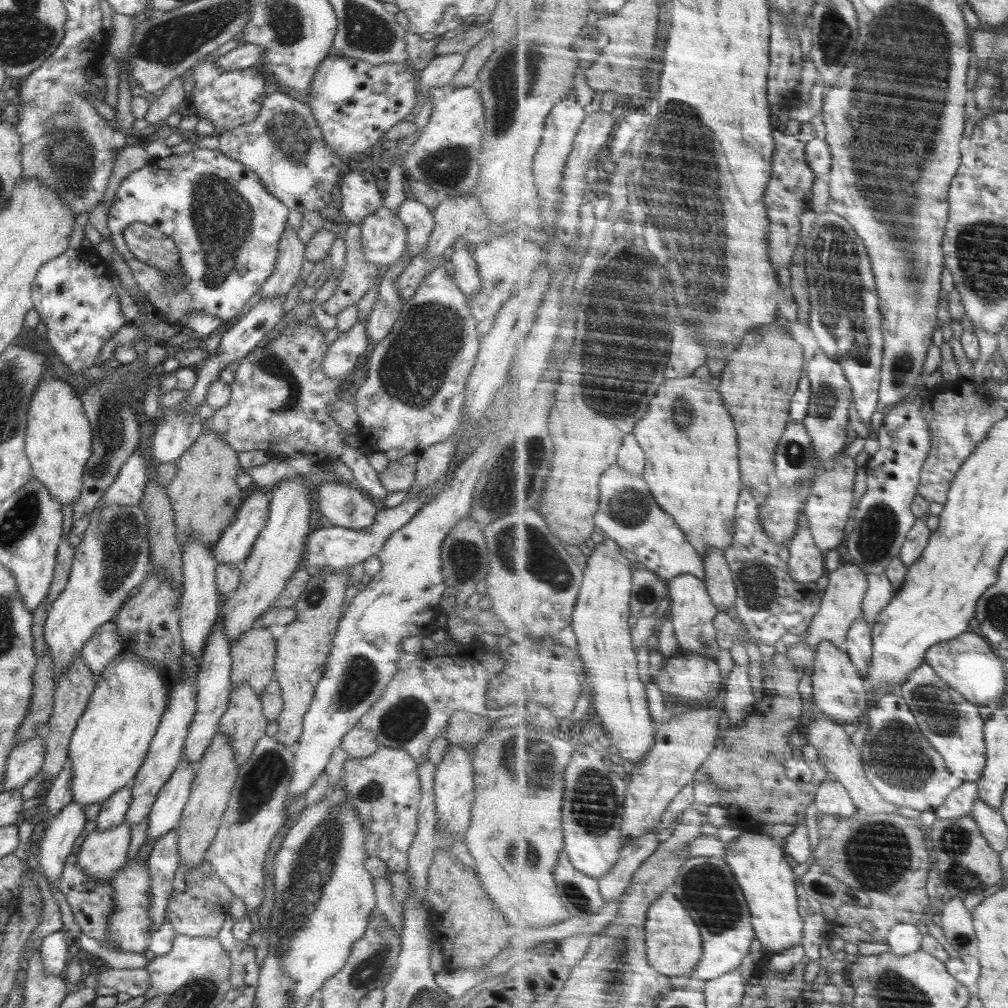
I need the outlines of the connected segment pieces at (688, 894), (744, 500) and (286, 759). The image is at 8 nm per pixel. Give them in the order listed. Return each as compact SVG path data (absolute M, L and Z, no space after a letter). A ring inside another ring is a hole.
M694 857L682 867L680 877L676 879L676 885L671 889L681 901L689 907L696 922L701 926L705 938L705 957L698 967L691 972L690 979L704 980L706 984L710 980L720 978L728 972L741 967L748 954L752 953L756 944L757 932L753 923L753 914L747 901L746 894L738 881L732 867L724 857Z
M744 490L738 506L736 536L727 548L726 556L731 564L739 590L737 610L748 628L748 637L758 644L760 641L775 645L786 634L802 636L808 633L823 604L822 592L816 584L800 584L791 574L789 561L778 555L779 547L760 524L760 504L752 492Z
M268 735L260 738L250 758L239 767L220 827L206 851L206 862L210 862L232 897L246 904L247 914L264 902L264 862L272 840L284 825L284 808L293 766L293 752L286 745Z

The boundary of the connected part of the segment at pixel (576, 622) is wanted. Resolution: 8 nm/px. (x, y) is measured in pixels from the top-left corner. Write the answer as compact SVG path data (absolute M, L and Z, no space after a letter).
M605 538L602 544L597 545L588 558L585 568L585 582L577 608L573 614L573 630L578 638L582 658L584 658L586 674L592 682L592 692L595 696L594 706L600 716L601 723L608 731L610 745L618 748L617 761L629 760L636 768L657 743L657 734L660 726L653 719L649 701L648 687L640 680L640 664L638 653L634 650L633 628L630 626L630 616L633 616L633 584L637 567L628 557L622 554L621 544L612 538Z

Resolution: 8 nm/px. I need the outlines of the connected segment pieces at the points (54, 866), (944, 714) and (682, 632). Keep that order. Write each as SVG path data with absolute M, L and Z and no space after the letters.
M74 800L70 802L70 804L67 804L58 814L54 815L52 822L50 822L48 828L46 828L46 836L44 836L44 839L38 844L42 874L44 874L44 878L46 878L48 884L55 884L57 888L58 884L60 884L60 878L62 878L65 862L72 854L74 842L76 842L76 839L79 837L87 822L85 809L86 806L82 806Z
M927 661L911 674L910 680L902 686L902 695L912 706L924 734L946 758L949 769L965 782L978 782L989 761L986 720L980 714L980 706L966 700L965 695L952 688Z
M683 574L669 580L670 600L672 606L672 619L674 628L678 635L681 648L684 651L700 653L711 659L722 658L722 646L718 644L718 632L720 631L715 625L718 614L721 610L714 602L714 597L710 594L709 586L705 580L698 578L695 574Z

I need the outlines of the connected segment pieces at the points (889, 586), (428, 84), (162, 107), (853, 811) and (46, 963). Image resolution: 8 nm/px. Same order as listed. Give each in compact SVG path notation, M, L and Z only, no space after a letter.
M887 572L871 574L869 581L870 588L864 601L864 617L868 619L868 624L874 628L878 624L880 613L888 608L898 590L895 589Z
M462 53L436 55L422 71L417 73L418 93L421 98L434 87L452 84L454 75L462 68L464 61L465 55Z
M182 75L176 76L161 92L152 96L150 108L145 116L150 124L156 126L180 110L180 104L186 99L183 82Z
M826 779L820 787L816 806L819 815L854 816L860 811L849 790L837 779Z
M56 931L43 938L39 947L42 966L48 974L59 976L66 969L73 950L68 947L68 940L63 931Z

